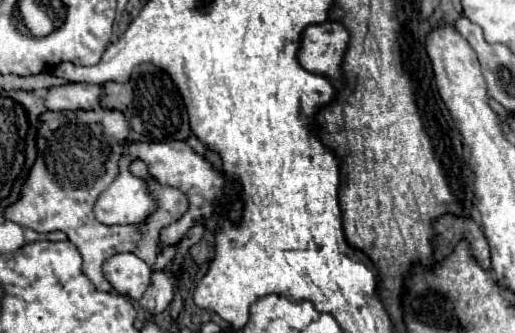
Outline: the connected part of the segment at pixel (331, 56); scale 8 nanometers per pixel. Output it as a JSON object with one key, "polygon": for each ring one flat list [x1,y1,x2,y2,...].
{"polygon":[[339,22,313,24,303,30,301,46,297,52,299,64,329,80,341,82,341,62,347,50,349,32]]}

